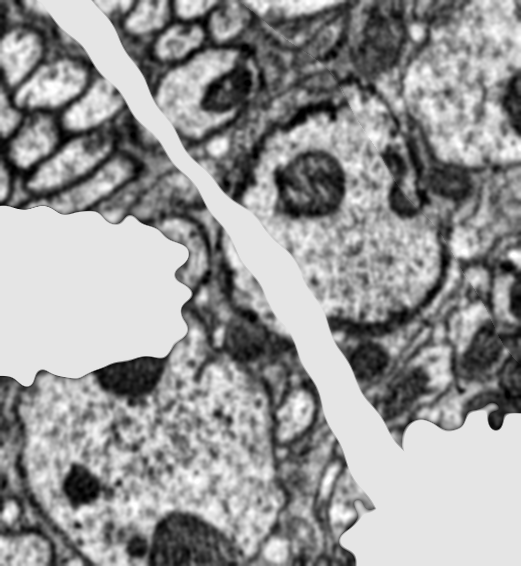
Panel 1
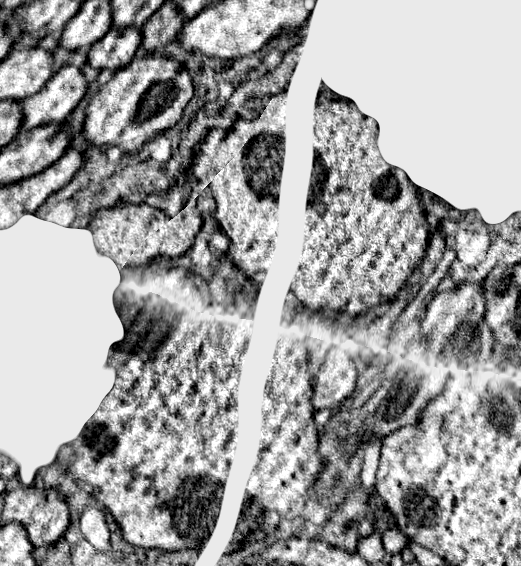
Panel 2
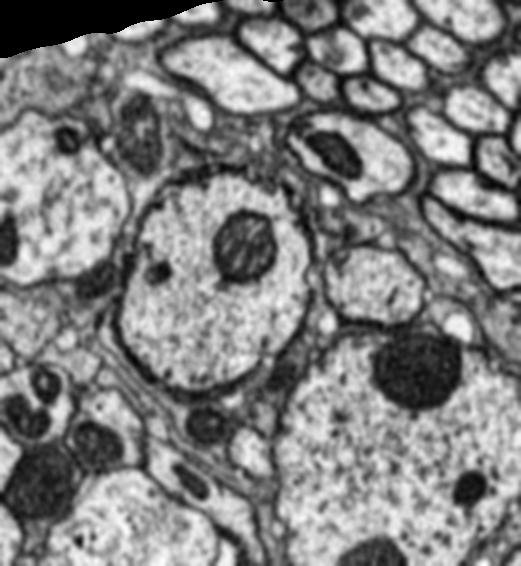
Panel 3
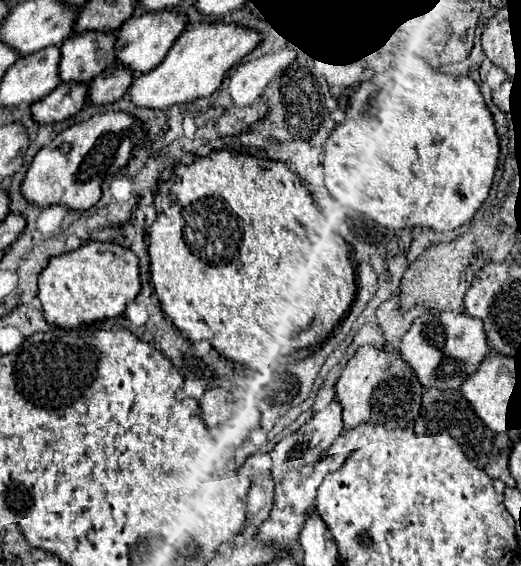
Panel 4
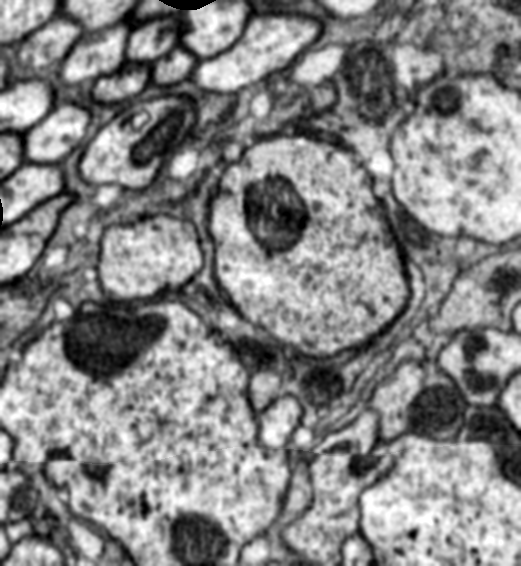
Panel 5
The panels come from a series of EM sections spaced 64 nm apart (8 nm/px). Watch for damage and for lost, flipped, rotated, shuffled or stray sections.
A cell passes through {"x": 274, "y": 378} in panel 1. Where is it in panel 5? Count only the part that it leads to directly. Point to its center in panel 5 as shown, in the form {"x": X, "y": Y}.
{"x": 264, "y": 386}

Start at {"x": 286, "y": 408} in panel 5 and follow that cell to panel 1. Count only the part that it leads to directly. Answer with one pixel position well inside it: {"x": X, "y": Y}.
{"x": 297, "y": 414}

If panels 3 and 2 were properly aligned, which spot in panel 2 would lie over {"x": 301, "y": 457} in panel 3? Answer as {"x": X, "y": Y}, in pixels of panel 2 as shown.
{"x": 281, "y": 393}

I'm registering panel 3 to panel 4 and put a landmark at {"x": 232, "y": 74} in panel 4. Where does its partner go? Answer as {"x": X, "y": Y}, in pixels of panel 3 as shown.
{"x": 205, "y": 95}

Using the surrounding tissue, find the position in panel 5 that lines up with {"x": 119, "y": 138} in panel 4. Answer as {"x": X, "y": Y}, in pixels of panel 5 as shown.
{"x": 189, "y": 114}

